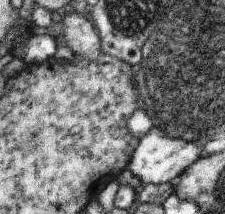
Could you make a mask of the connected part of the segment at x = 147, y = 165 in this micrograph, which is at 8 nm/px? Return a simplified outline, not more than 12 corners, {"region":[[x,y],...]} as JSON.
{"region":[[151,128],[127,164],[145,184],[169,184],[205,142]]}

